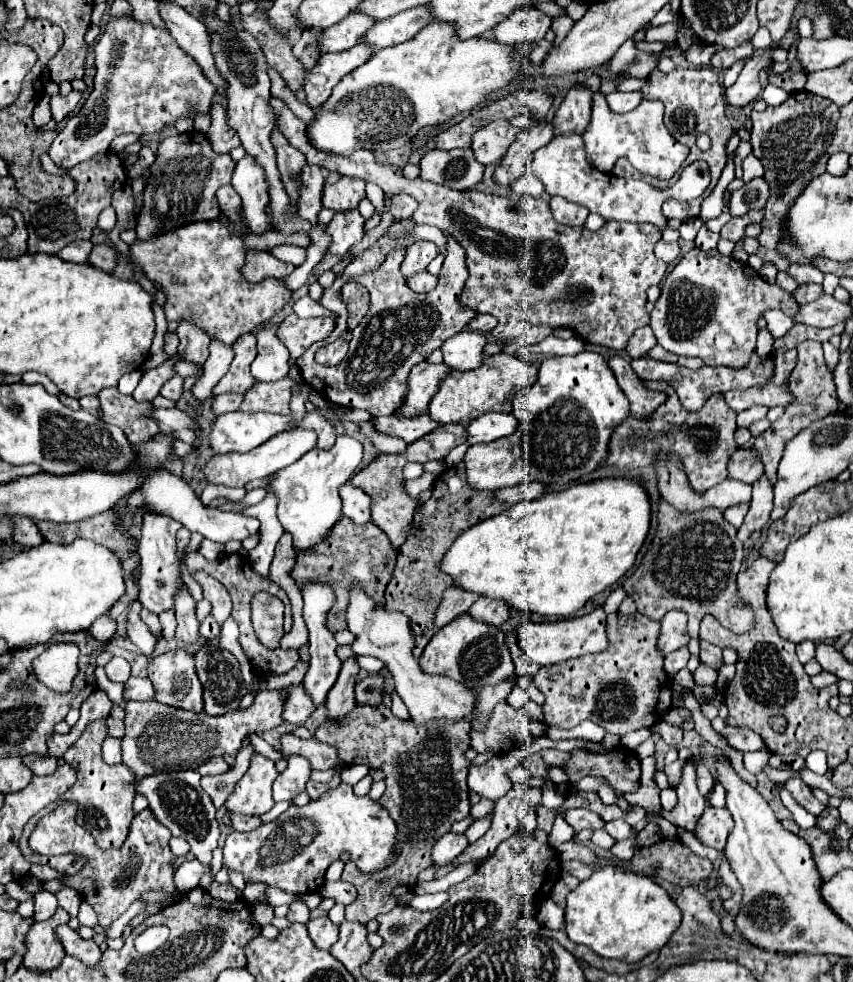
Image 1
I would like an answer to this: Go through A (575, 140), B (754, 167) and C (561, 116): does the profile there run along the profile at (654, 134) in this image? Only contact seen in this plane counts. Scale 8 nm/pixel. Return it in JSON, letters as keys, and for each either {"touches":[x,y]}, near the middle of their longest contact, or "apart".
{"A":{"touches":[588,160]},"B":"apart","C":{"touches":[590,113]}}

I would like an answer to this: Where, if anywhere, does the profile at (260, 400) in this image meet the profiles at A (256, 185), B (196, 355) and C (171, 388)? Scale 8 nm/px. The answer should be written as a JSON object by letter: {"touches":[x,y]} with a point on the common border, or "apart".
{"A":"apart","B":"apart","C":"apart"}

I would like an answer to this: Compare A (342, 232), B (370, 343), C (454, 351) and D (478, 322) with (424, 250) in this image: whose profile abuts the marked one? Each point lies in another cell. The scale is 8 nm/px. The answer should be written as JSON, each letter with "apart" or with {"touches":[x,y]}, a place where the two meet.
{"A":"apart","B":{"touches":[400,266]},"C":"apart","D":"apart"}

